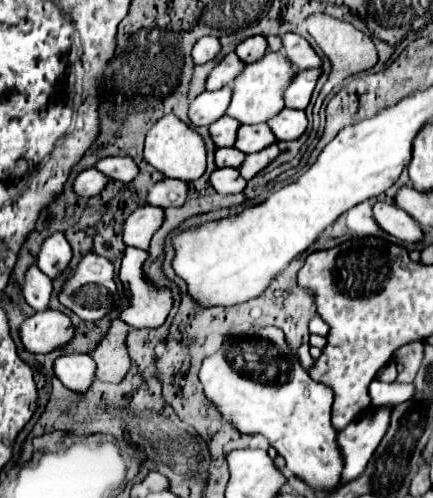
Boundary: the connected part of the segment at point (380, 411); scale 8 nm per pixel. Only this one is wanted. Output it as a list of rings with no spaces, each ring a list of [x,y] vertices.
[[[391,404],[387,406],[371,406],[369,412],[363,412],[359,420],[353,420],[339,434],[339,448],[343,454],[343,472],[341,482],[355,480],[363,474],[367,462],[371,460],[379,440],[387,432],[387,424],[391,420]]]

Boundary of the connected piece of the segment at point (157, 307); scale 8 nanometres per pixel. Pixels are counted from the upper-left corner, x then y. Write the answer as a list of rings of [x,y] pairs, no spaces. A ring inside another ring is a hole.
[[[131,246],[125,250],[119,278],[121,278],[121,282],[129,288],[129,304],[131,304],[131,308],[123,310],[119,318],[125,320],[127,324],[131,324],[133,328],[159,328],[159,326],[165,322],[165,318],[167,318],[167,314],[169,314],[169,310],[171,310],[171,306],[173,306],[173,294],[171,294],[169,288],[159,288],[159,286],[155,286],[155,284],[145,276],[145,272],[143,272],[145,260],[147,260],[147,252],[145,252],[145,250],[131,248]]]

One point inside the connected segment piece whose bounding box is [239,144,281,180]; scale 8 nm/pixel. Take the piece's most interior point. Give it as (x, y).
(256, 162)

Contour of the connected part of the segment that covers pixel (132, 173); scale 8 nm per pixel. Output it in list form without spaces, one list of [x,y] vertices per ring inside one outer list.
[[[111,156],[111,158],[99,160],[95,166],[111,180],[119,180],[123,184],[135,180],[135,176],[139,174],[139,166],[131,158],[113,158]]]

